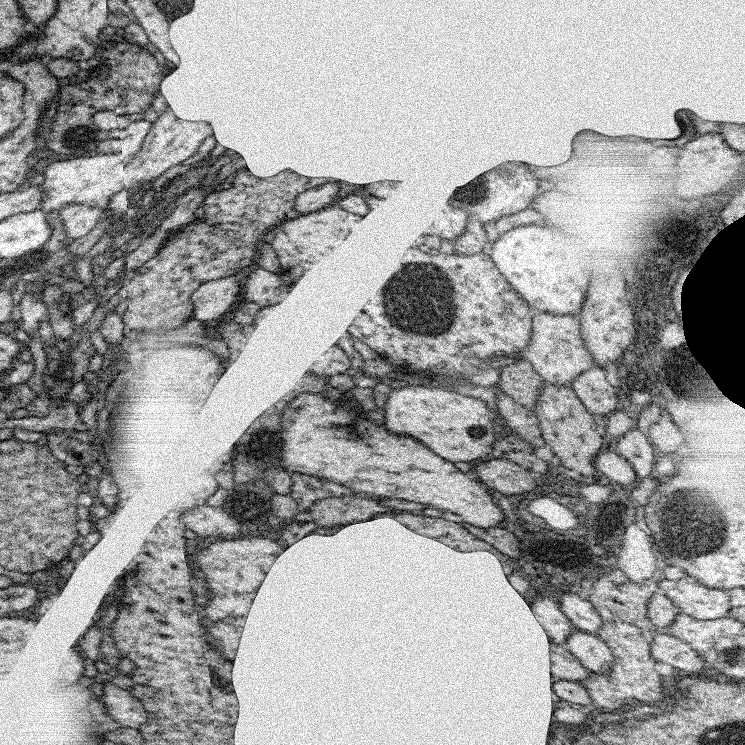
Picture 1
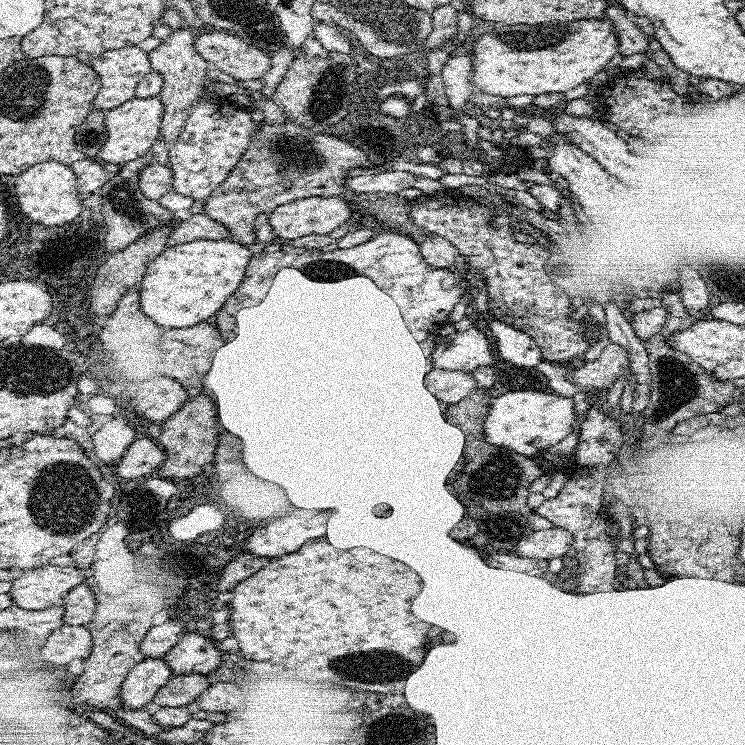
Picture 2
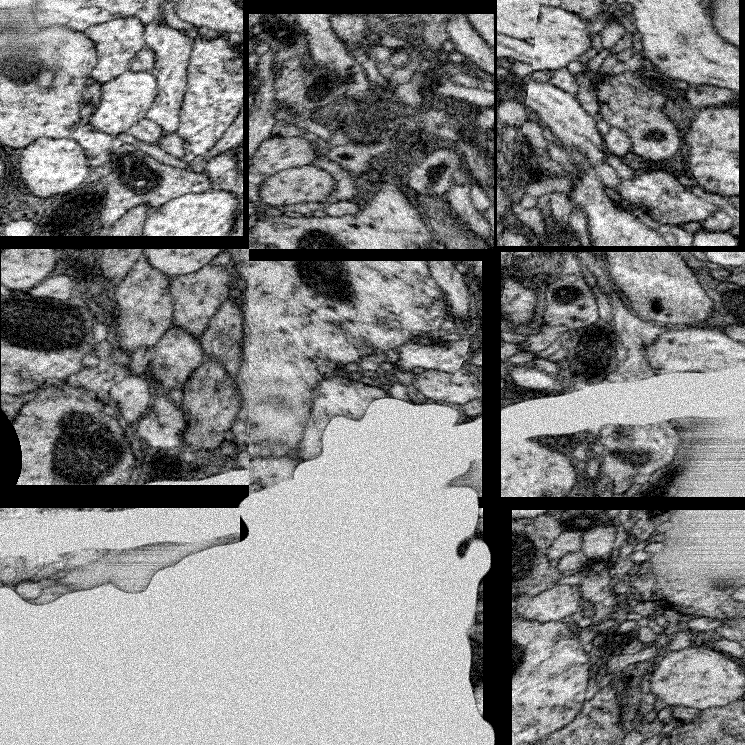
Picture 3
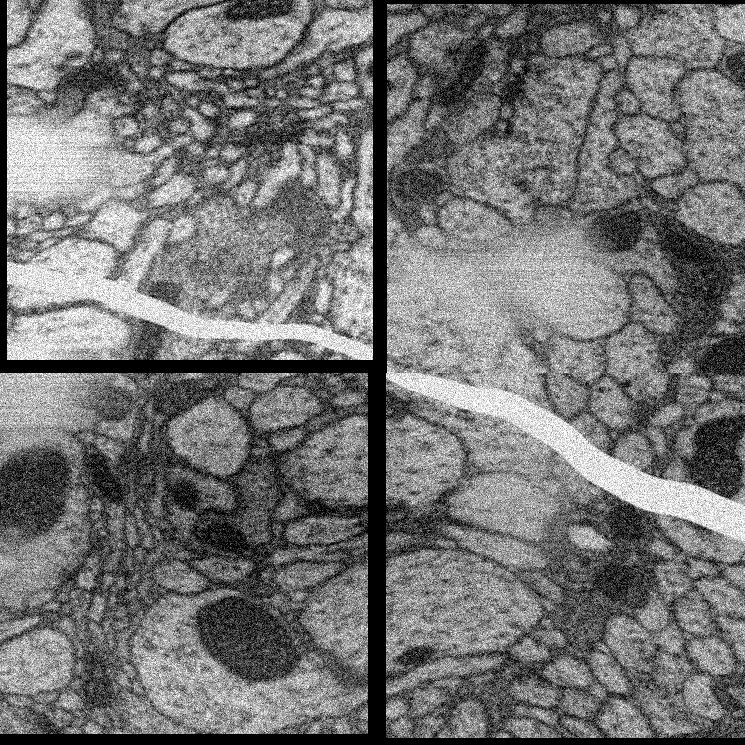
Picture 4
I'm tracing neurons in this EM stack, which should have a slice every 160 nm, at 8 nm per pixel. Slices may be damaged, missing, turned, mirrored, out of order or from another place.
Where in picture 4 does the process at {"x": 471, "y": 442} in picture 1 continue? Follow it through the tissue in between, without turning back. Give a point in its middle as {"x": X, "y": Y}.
{"x": 394, "y": 462}

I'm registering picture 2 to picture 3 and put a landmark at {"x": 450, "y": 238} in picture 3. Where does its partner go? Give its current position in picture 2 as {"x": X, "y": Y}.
{"x": 442, "y": 242}

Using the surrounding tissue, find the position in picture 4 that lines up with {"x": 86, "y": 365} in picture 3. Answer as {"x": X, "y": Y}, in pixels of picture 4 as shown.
{"x": 697, "y": 387}

